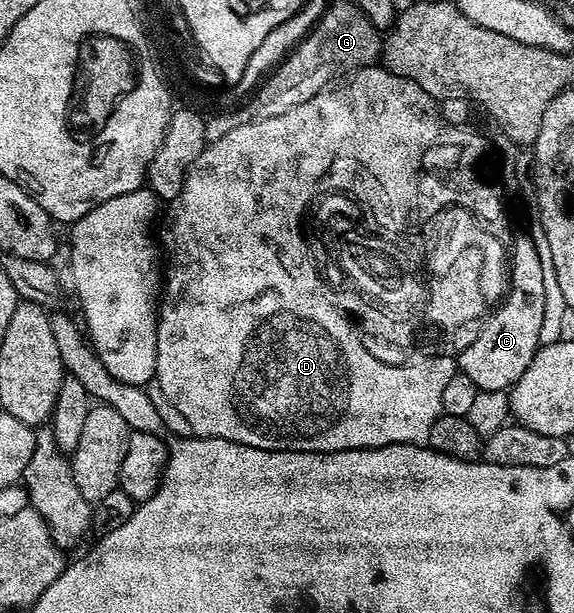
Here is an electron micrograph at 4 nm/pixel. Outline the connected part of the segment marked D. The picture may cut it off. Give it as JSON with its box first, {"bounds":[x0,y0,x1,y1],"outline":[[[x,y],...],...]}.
{"bounds":[154,64,458,454],"outline":[[[373,64],[355,71],[343,84],[319,90],[313,98],[306,100],[306,104],[298,104],[298,108],[290,108],[290,112],[282,112],[282,116],[259,118],[256,122],[234,128],[234,132],[226,132],[222,140],[209,142],[198,160],[194,160],[182,192],[171,203],[168,227],[164,230],[168,270],[166,266],[162,297],[158,302],[154,382],[162,388],[166,400],[170,400],[170,404],[186,416],[195,437],[221,438],[263,450],[293,450],[311,454],[427,443],[430,427],[444,413],[442,391],[446,389],[450,376],[458,372],[457,359],[453,355],[451,358],[448,354],[437,353],[424,362],[424,366],[392,370],[392,366],[380,366],[376,358],[368,358],[368,354],[360,350],[360,342],[352,338],[352,330],[344,326],[344,318],[336,318],[336,314],[332,314],[332,306],[320,298],[320,290],[316,290],[316,262],[320,262],[320,258],[372,258],[372,246],[396,246],[396,242],[356,242],[356,206],[364,206],[364,202],[360,202],[360,198],[364,198],[360,190],[368,190],[368,186],[360,186],[360,182],[368,178],[368,170],[364,170],[364,166],[376,166],[376,174],[384,174],[384,166],[416,166],[416,154],[404,154],[402,151],[428,146],[432,137],[440,134],[442,119],[436,106],[439,106],[437,99],[422,92],[418,84]]]}

